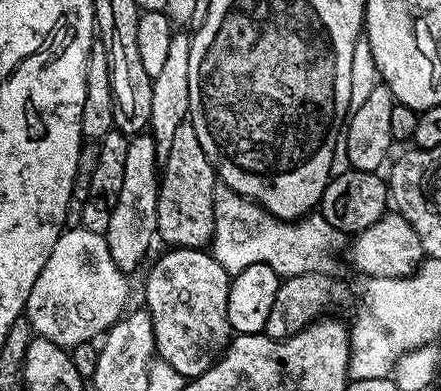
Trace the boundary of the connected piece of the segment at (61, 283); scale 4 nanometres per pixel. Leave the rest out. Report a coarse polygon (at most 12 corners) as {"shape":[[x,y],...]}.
{"shape":[[60,232],[27,300],[68,350],[128,307],[106,235]]}

